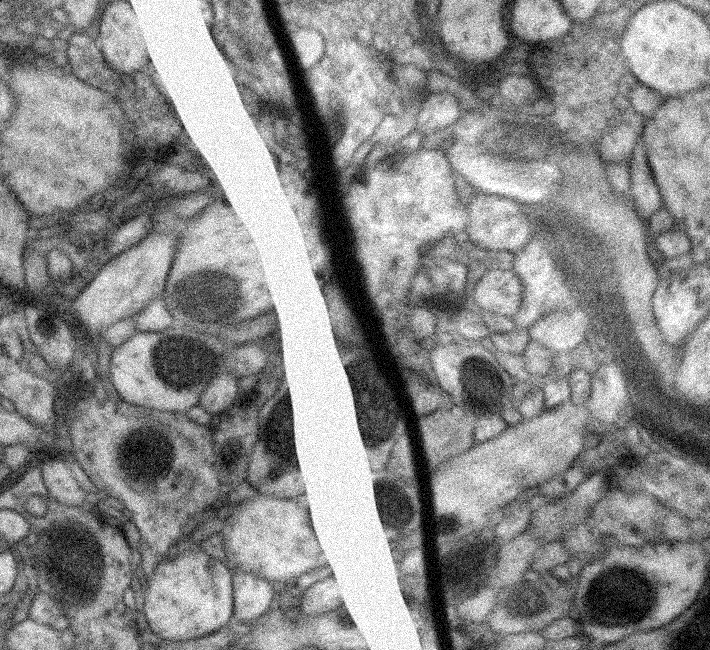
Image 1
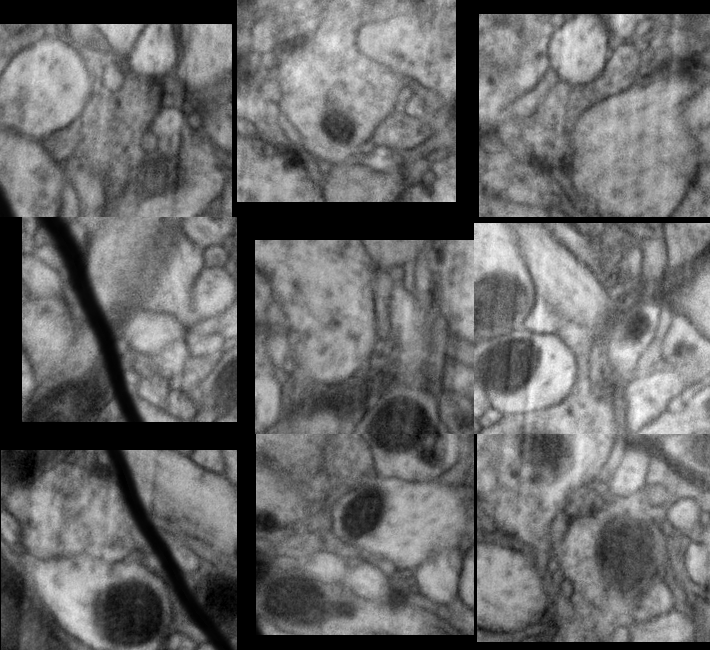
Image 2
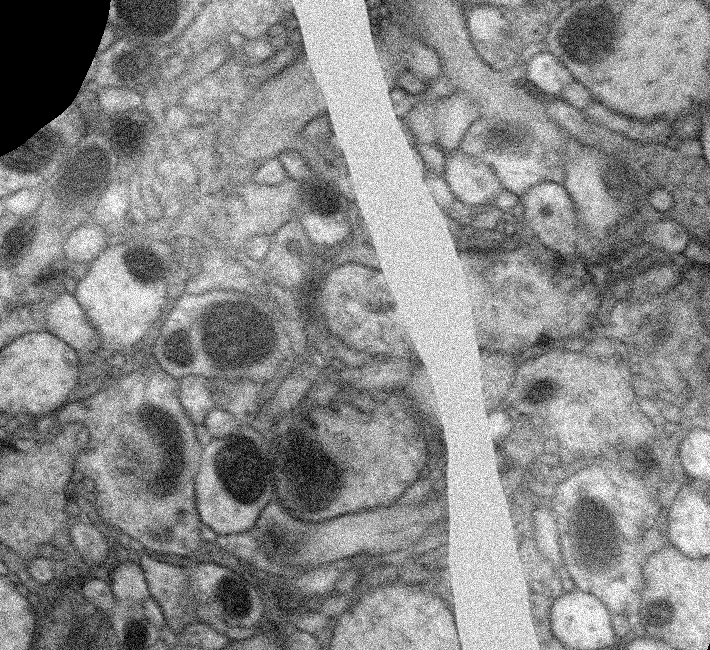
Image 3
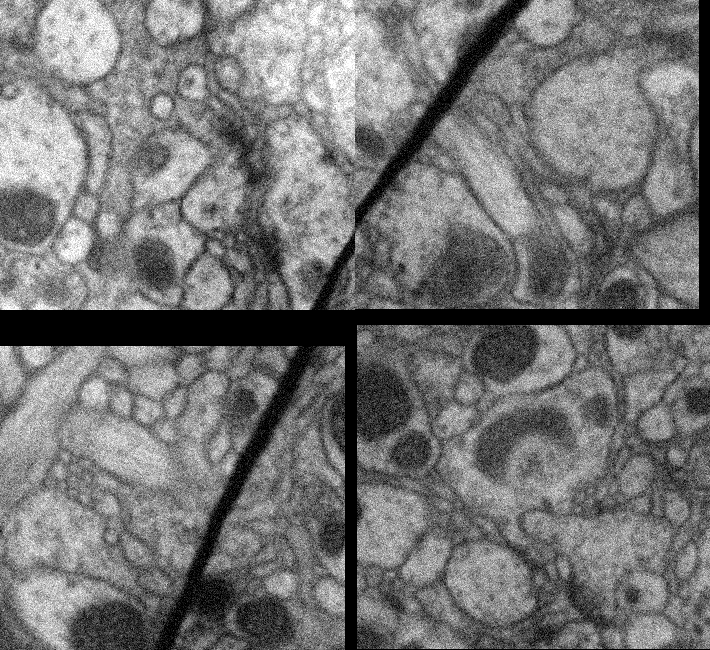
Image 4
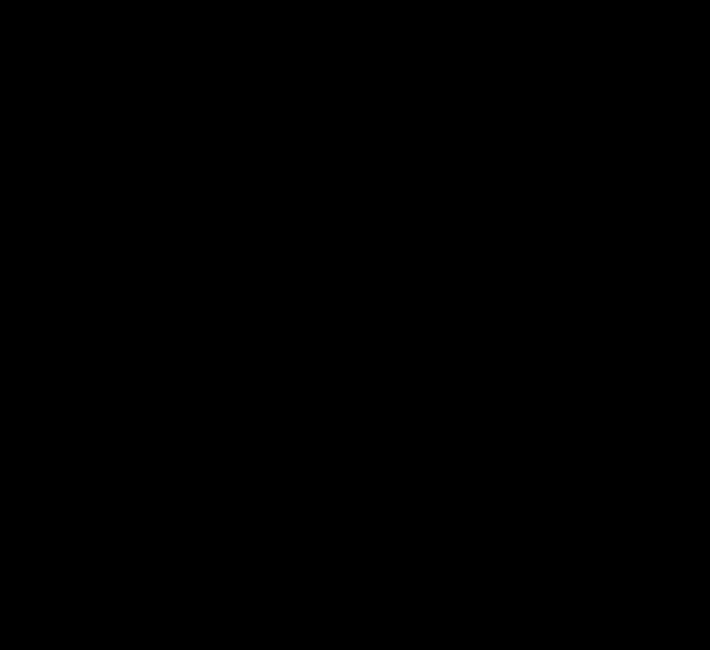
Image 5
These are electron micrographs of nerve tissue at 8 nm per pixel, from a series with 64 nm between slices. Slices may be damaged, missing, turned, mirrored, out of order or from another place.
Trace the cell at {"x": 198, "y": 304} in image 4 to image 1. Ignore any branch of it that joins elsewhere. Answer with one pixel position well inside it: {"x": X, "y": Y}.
{"x": 496, "y": 292}

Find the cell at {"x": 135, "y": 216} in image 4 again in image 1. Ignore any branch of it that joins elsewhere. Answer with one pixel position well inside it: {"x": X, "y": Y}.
{"x": 543, "y": 295}

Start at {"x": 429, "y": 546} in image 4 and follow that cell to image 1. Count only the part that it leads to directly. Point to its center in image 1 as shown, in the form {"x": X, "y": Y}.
{"x": 251, "y": 596}

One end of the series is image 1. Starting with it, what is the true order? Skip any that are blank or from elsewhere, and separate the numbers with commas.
1, 2, 3, 4

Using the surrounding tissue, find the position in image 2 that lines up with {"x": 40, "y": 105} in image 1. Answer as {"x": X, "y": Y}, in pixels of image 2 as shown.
{"x": 662, "y": 113}

